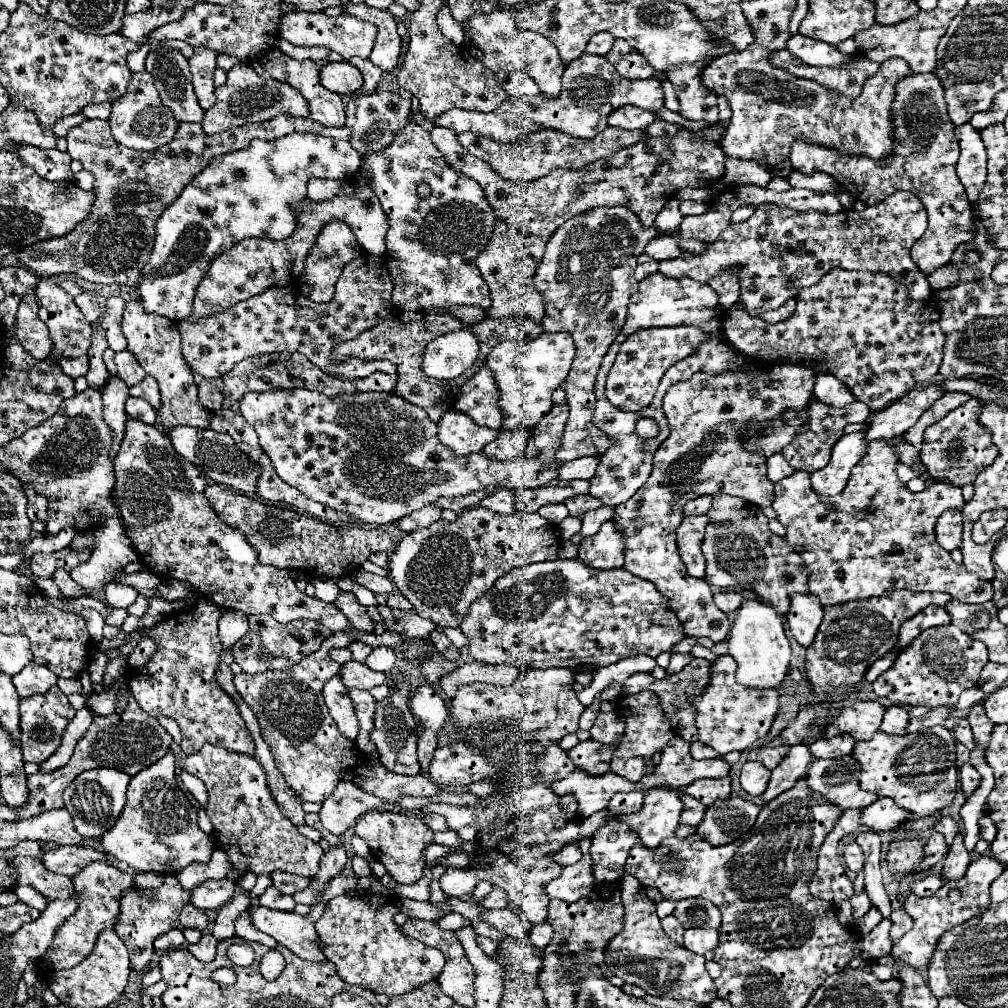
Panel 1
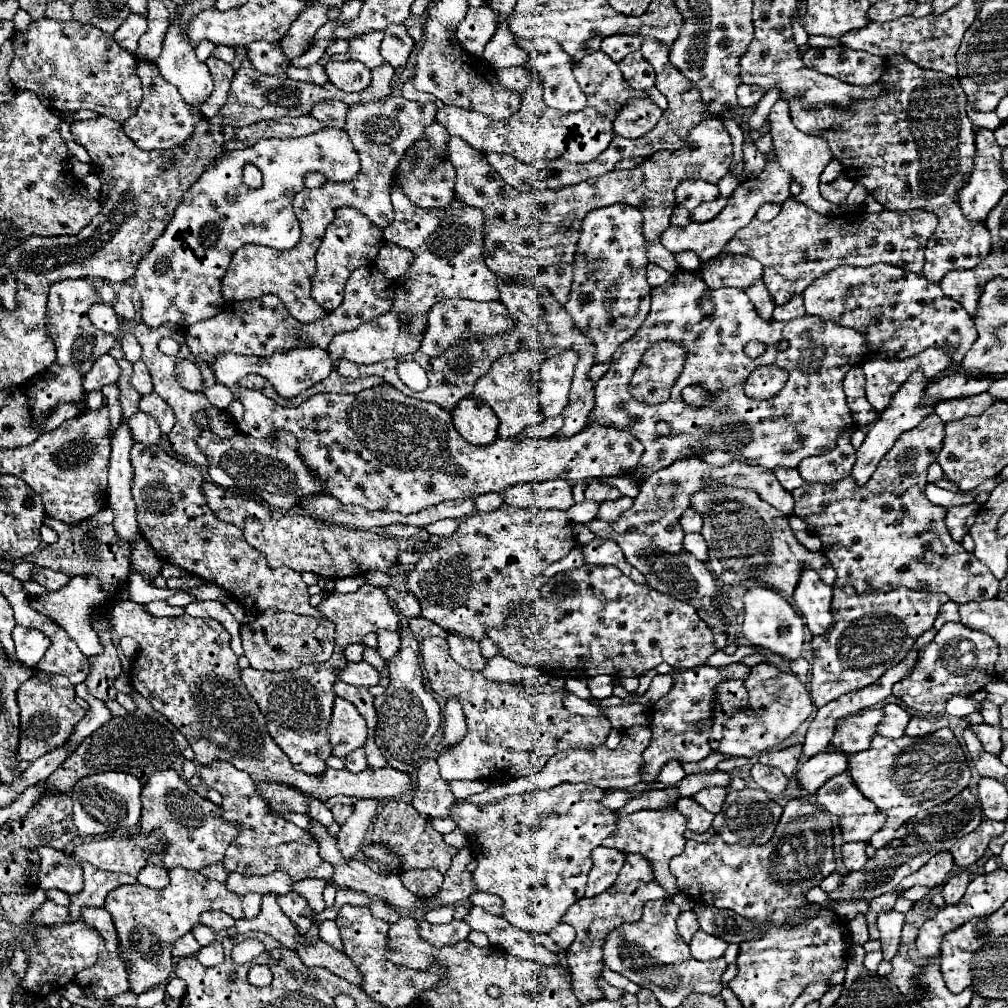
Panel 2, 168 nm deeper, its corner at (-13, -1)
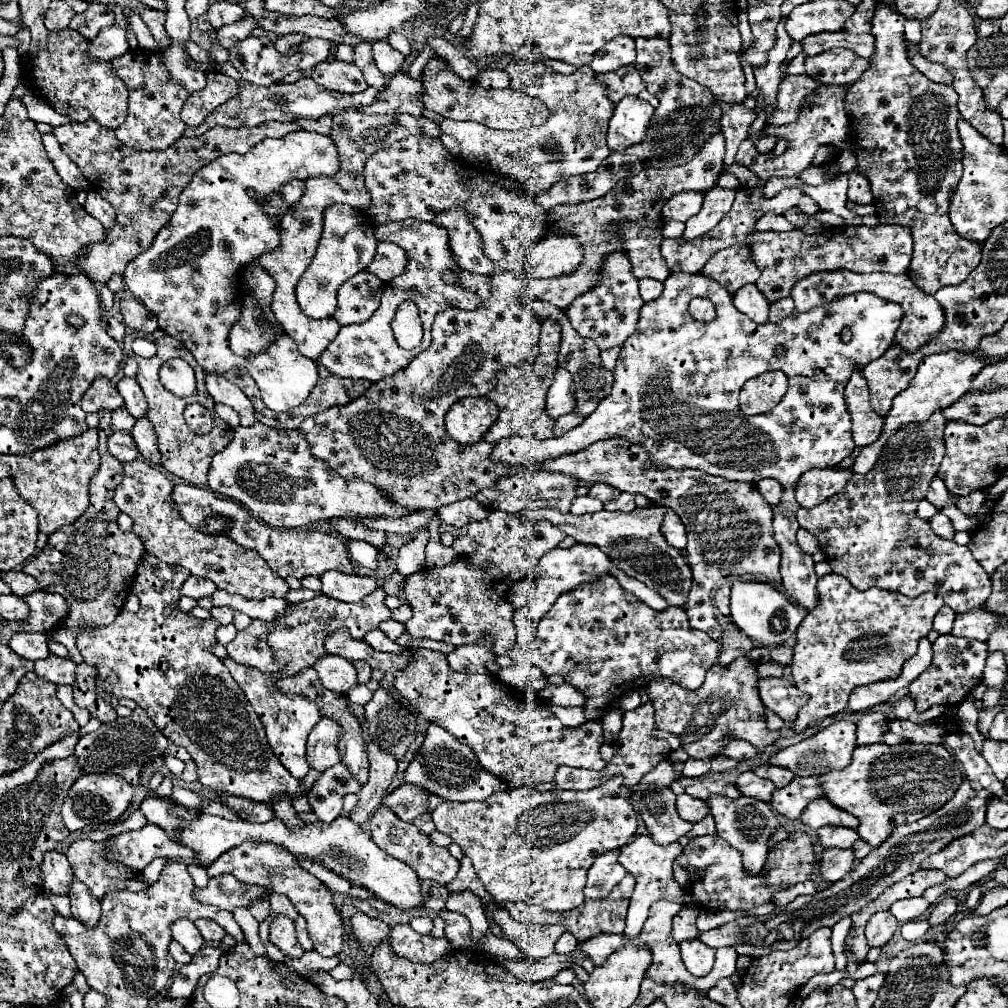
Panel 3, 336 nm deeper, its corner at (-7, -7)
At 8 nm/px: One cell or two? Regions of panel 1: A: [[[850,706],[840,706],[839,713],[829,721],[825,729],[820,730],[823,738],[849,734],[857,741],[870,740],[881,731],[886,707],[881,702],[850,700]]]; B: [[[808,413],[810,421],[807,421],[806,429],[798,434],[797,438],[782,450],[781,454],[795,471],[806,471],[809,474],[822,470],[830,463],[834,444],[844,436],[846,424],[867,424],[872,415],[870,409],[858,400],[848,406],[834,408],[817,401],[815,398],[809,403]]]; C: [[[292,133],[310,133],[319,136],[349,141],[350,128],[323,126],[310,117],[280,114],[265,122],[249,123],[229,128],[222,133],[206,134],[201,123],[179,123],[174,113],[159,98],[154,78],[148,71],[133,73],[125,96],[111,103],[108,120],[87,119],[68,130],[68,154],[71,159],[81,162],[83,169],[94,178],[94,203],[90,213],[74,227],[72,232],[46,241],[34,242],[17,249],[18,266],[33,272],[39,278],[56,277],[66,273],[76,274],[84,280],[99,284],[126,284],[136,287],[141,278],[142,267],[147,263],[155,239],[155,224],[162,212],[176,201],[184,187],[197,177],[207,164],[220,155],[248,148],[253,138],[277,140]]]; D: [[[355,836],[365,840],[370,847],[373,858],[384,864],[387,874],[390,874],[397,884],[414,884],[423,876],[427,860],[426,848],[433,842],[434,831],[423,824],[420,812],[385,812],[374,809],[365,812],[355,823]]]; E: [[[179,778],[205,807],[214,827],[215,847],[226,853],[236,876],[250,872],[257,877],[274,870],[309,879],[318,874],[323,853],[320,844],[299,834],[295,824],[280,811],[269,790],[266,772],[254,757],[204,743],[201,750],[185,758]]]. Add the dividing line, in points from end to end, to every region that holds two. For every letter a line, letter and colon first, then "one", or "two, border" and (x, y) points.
A: one
B: one
C: two, border (107, 120), (111, 135), (135, 150), (155, 149), (167, 143), (173, 138), (179, 123)
D: one
E: two, border (183, 769), (197, 777), (205, 786), (207, 794), (205, 807)

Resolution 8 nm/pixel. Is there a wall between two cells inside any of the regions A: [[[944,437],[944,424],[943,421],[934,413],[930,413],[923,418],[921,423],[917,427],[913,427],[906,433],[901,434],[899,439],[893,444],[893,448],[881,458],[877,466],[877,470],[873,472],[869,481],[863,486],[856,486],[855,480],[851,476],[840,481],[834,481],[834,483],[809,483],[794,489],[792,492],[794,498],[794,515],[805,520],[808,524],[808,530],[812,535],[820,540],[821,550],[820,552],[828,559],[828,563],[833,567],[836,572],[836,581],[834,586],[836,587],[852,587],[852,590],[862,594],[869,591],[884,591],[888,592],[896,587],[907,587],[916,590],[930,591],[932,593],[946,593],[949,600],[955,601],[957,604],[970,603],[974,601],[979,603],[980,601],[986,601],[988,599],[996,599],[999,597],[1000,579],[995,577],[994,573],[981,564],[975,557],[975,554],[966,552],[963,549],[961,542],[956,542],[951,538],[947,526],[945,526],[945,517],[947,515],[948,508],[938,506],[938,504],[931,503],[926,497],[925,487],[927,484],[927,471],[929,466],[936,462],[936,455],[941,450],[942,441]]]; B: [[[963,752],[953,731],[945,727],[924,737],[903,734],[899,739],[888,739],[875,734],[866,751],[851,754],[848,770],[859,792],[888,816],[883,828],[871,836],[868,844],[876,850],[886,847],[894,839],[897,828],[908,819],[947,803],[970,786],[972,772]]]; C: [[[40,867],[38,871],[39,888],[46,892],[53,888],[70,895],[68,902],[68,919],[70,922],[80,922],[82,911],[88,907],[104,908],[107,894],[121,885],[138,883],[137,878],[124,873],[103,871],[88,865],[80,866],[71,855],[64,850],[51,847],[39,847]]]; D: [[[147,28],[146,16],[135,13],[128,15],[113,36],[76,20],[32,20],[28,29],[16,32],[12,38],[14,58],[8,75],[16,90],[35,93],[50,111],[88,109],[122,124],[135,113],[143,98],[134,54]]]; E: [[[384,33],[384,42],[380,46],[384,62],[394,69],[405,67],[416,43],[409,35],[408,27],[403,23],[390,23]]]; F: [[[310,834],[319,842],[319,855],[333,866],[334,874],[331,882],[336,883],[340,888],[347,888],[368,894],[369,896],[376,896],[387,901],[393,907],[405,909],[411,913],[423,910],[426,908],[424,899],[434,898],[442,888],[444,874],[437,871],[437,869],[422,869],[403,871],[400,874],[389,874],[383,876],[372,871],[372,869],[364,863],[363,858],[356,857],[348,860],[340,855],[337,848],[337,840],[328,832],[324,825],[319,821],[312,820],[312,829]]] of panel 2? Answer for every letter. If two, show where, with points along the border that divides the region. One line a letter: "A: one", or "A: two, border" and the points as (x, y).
A: one
B: one
C: two, border (82, 866), (82, 888), (70, 895)
D: two, border (113, 36), (124, 48), (133, 54)
E: one
F: two, border (399, 874), (398, 876), (402, 884), (423, 900)

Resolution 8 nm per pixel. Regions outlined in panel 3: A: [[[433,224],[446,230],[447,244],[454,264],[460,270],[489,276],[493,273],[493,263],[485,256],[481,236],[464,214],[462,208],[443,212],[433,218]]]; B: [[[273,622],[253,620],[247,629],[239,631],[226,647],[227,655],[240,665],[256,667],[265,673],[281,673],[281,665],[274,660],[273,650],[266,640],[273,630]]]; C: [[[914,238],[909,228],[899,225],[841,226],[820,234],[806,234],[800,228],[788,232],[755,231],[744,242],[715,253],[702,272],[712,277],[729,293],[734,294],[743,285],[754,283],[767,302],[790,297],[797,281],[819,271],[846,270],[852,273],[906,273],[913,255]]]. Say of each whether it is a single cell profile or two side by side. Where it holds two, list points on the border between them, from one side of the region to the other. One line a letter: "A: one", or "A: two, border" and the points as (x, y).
A: one
B: one
C: two, border (747, 239), (751, 249), (751, 257), (759, 271), (759, 275), (754, 283)

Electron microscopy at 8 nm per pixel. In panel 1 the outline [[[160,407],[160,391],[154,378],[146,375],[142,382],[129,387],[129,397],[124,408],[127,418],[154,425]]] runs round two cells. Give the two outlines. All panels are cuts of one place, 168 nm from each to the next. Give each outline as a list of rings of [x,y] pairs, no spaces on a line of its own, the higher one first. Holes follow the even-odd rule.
[[[146,375],[142,382],[129,387],[129,396],[143,398],[143,400],[148,402],[149,406],[152,406],[154,411],[158,412],[161,407],[161,396],[158,384],[150,376]]]
[[[129,396],[125,402],[124,412],[129,419],[136,419],[145,424],[154,425],[156,422],[157,411],[154,411],[152,406],[149,406],[146,400],[140,397]]]

